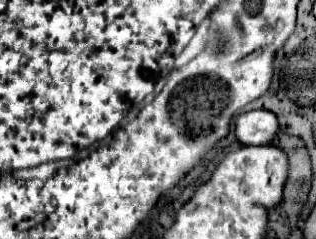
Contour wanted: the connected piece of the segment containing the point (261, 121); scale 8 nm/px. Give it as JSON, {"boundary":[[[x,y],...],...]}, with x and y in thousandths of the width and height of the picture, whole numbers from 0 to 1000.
{"boundary":[[[807,460],[756,485],[744,569],[763,603],[820,611],[820,603],[851,603],[877,552],[883,552],[877,485],[864,485],[864,469]]]}

